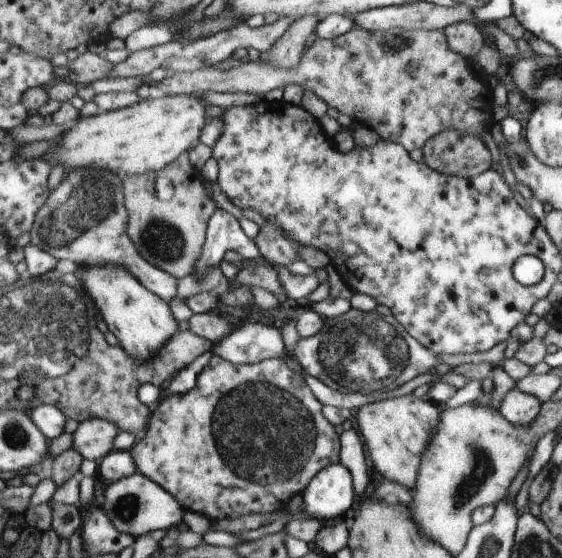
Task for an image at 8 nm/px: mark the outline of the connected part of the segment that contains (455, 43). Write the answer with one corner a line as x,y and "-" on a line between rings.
457,22
452,26
446,26
443,31
448,48
460,56
474,58
484,44
479,28
469,22

